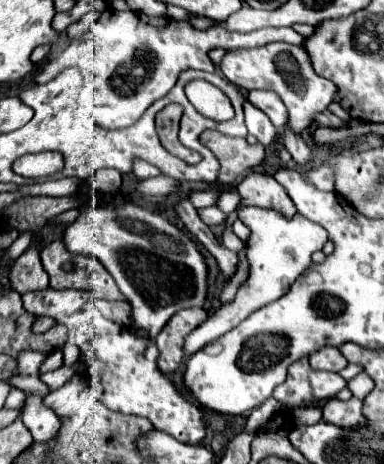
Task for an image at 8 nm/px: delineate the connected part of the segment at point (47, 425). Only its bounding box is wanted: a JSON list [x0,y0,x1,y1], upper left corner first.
[22,395,62,443]

